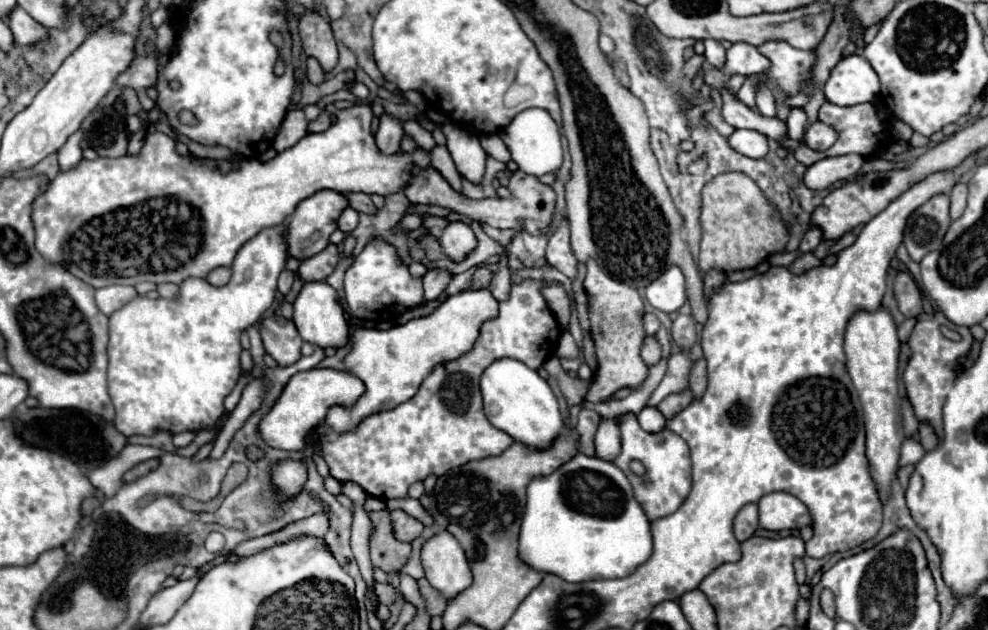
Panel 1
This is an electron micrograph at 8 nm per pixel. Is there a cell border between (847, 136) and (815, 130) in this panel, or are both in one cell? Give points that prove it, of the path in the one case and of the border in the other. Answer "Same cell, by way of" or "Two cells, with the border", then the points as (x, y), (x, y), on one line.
Two cells, with the border (804, 146), (808, 146), (816, 151), (826, 151), (836, 142), (838, 132), (834, 127), (818, 120)

